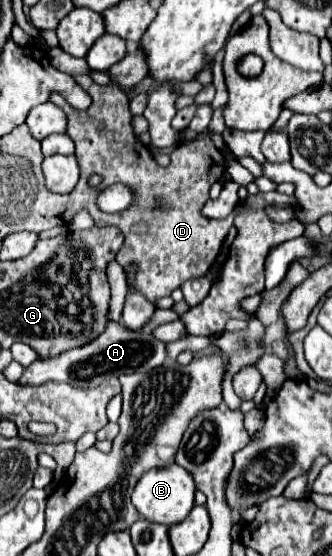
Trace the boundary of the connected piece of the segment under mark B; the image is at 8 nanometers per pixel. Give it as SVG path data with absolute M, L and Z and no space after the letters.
M172 463L162 469L150 469L140 477L140 481L136 483L134 493L132 493L132 505L148 521L162 523L162 525L174 525L174 523L184 521L188 517L188 513L192 511L194 491L196 491L196 483L194 483L192 475L184 467Z

